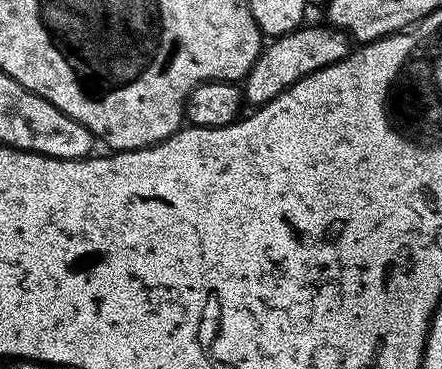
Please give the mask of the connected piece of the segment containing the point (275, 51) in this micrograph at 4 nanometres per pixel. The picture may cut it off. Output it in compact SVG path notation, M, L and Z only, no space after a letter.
M301 25L295 31L285 35L277 35L272 43L263 48L254 61L250 73L242 80L244 98L249 104L263 105L274 97L278 97L290 85L294 85L302 77L310 73L318 73L318 69L326 69L335 63L341 63L350 53L350 36L346 31L339 31L337 27L323 25L324 27L308 27Z

